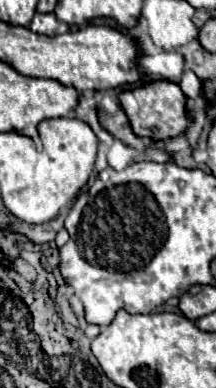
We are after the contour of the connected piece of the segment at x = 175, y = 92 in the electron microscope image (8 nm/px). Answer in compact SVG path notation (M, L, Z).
M169 81L145 83L141 87L121 91L117 99L131 123L133 133L141 139L171 139L185 133L187 129L187 117L185 117L187 97L175 83L169 83Z

